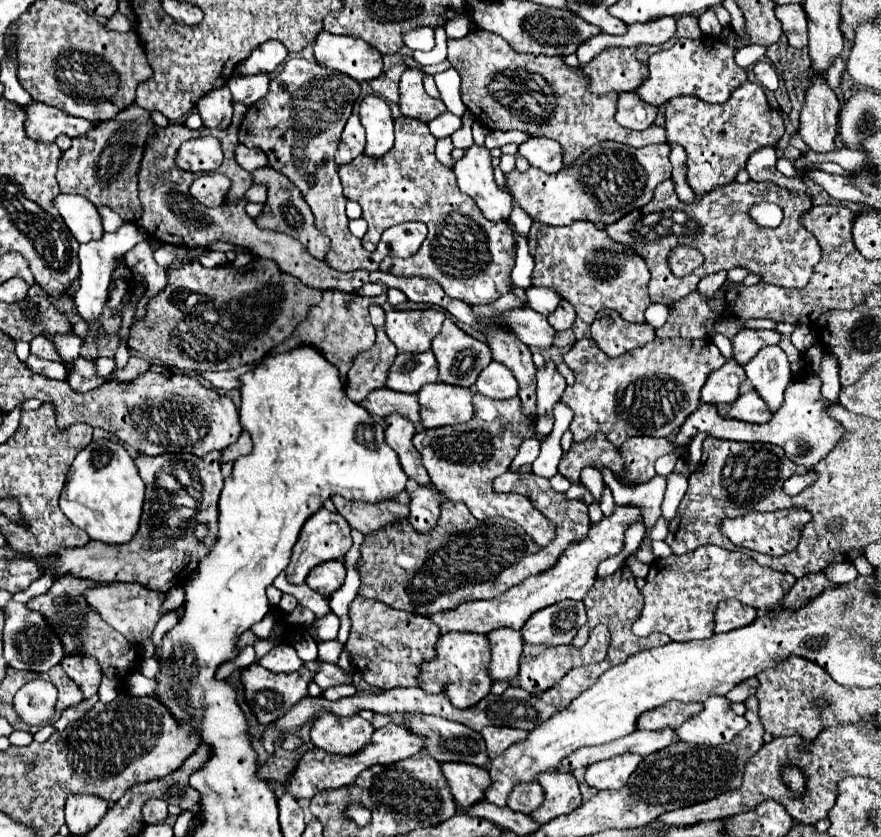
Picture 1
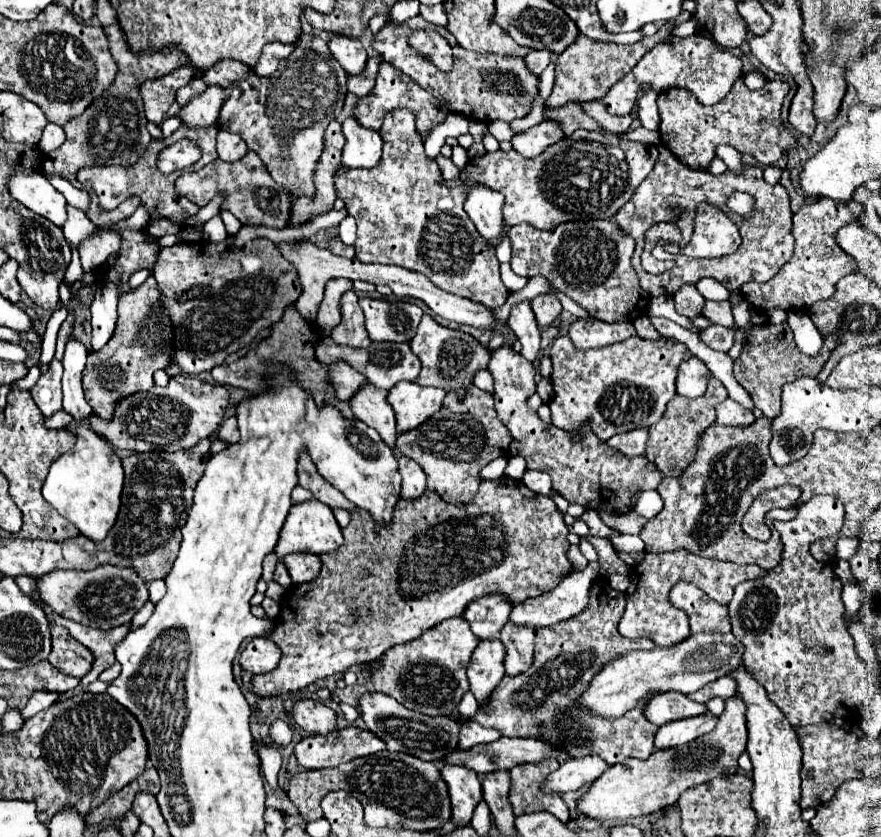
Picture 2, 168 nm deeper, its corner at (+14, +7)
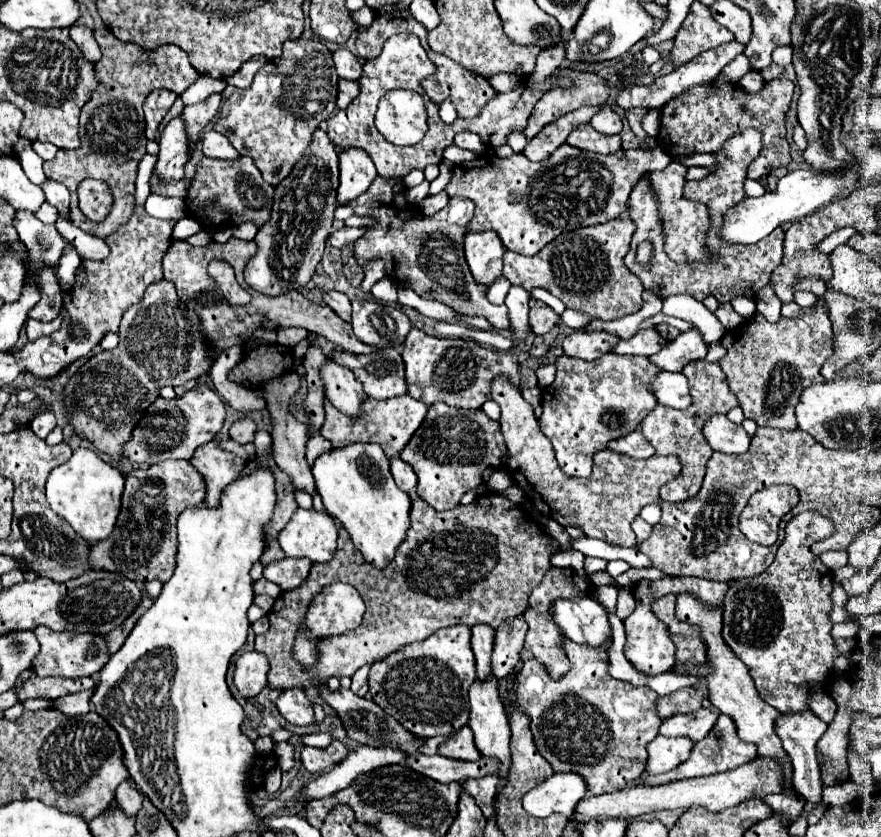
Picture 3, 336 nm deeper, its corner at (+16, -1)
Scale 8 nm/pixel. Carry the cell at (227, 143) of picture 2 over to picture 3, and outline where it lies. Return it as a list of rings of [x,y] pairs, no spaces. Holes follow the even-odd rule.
[[[210,130],[210,132],[204,134],[204,138],[202,138],[202,146],[204,146],[202,150],[204,150],[204,154],[206,154],[208,158],[234,160],[234,158],[240,156],[240,154],[236,154],[236,148],[230,146],[228,138],[224,138],[222,134],[218,134],[218,132],[214,132],[214,130]]]

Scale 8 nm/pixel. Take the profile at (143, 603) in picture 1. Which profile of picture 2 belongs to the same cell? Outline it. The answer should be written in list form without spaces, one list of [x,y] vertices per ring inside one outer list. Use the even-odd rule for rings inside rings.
[[[98,566],[94,570],[52,570],[36,578],[40,602],[50,606],[58,616],[78,624],[112,630],[134,618],[134,614],[148,600],[148,588],[132,568]]]

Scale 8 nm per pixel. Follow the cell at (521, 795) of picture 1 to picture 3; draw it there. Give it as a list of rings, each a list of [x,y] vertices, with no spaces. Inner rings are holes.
[[[484,776],[484,778],[478,778],[478,780],[468,780],[464,782],[464,792],[468,792],[476,804],[482,808],[484,816],[486,818],[492,818],[494,816],[494,796],[496,796],[496,790],[498,790],[498,784],[500,784],[500,778],[496,776]]]

